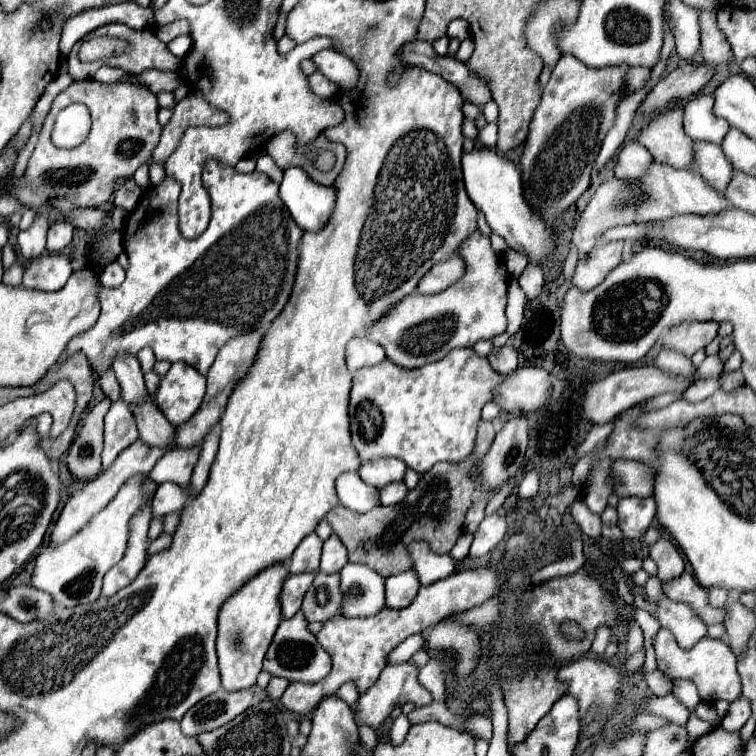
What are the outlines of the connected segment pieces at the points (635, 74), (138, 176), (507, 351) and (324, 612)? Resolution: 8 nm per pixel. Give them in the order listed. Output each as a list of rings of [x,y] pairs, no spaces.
[[[631,68],[627,82],[629,82],[629,86],[633,90],[641,90],[641,88],[645,88],[649,84],[649,78],[651,78],[649,68]]]
[[[143,164],[143,166],[139,166],[139,170],[135,172],[133,180],[139,184],[139,188],[141,188],[141,190],[147,190],[147,188],[151,188],[151,182],[149,182],[149,164]]]
[[[507,344],[503,348],[493,348],[493,352],[487,356],[489,364],[493,370],[497,370],[499,374],[511,374],[517,368],[517,350]]]
[[[319,572],[303,598],[303,616],[307,622],[325,622],[341,614],[343,594],[339,592],[339,574]]]

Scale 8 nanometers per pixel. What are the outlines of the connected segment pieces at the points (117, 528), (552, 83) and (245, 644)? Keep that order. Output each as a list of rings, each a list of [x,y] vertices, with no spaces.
[[[135,476],[127,480],[117,496],[97,514],[91,518],[91,522],[77,532],[67,542],[55,546],[55,548],[43,548],[41,554],[35,558],[35,570],[31,584],[37,590],[43,590],[51,594],[55,604],[59,606],[77,606],[77,604],[89,604],[99,598],[101,594],[101,580],[125,554],[127,548],[127,536],[129,536],[129,520],[131,516],[143,508],[147,498],[141,492],[141,482],[145,476]]]
[[[569,54],[555,64],[521,154],[525,196],[543,218],[559,218],[589,188],[589,176],[603,138],[613,126],[615,110],[631,92],[625,84],[627,70],[629,66],[589,68]]]
[[[277,564],[259,572],[259,576],[251,578],[239,592],[235,592],[219,612],[219,636],[217,636],[217,656],[219,656],[219,672],[221,686],[227,692],[251,688],[261,672],[261,662],[265,652],[273,640],[273,634],[281,622],[281,606],[279,606],[279,590],[283,580],[289,576],[289,568],[285,564]]]

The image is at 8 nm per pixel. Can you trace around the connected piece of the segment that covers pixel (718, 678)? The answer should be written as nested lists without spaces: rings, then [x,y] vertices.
[[[661,628],[657,632],[657,640],[655,640],[655,654],[657,654],[659,670],[667,678],[693,680],[697,684],[701,700],[705,700],[705,702],[717,702],[717,700],[733,702],[735,698],[741,696],[741,682],[739,682],[739,674],[735,668],[737,656],[733,654],[731,646],[725,640],[705,636],[693,648],[685,650],[675,642],[675,636],[669,630]]]

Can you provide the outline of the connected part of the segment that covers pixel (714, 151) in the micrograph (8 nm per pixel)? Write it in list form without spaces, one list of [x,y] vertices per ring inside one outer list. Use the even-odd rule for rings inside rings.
[[[697,142],[695,144],[695,164],[691,168],[693,172],[701,174],[709,186],[713,186],[719,192],[725,192],[725,188],[731,182],[733,166],[725,158],[721,146],[715,146],[711,142]]]

